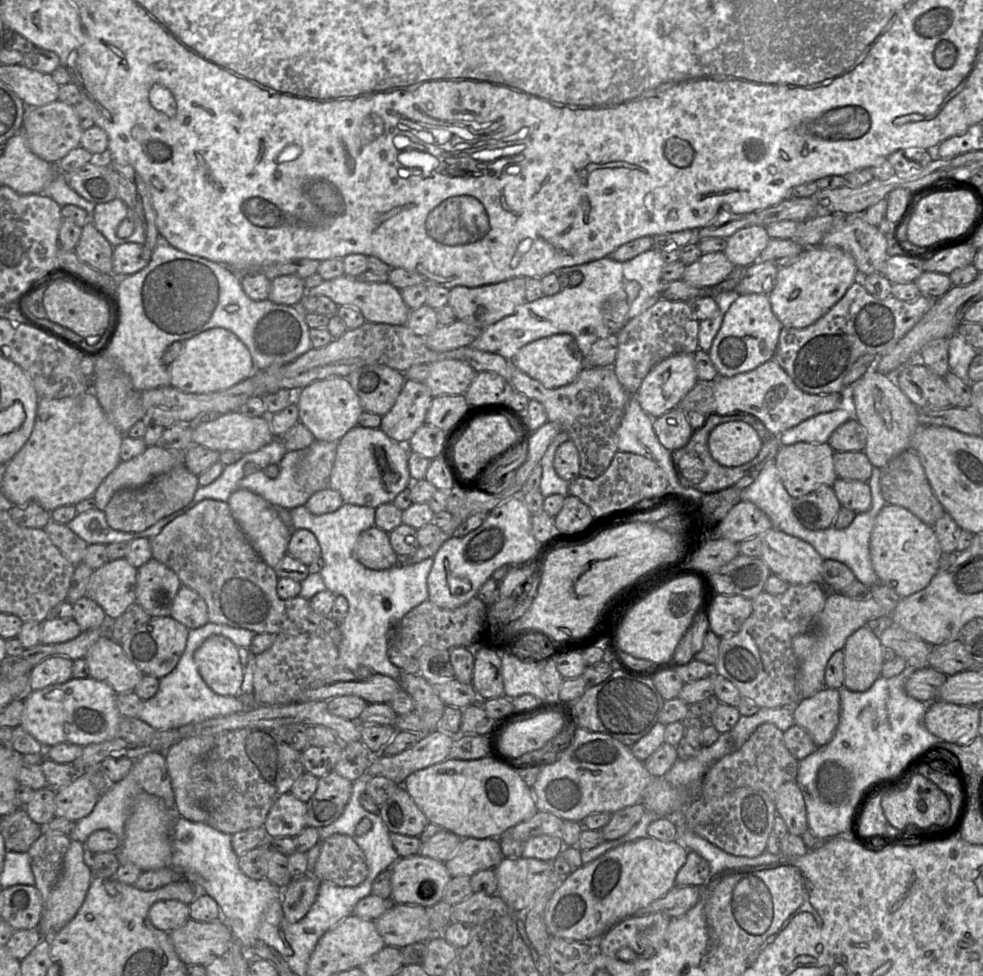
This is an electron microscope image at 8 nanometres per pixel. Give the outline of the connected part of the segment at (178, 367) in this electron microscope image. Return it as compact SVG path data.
M215 327L184 341L182 352L169 366L170 385L185 393L213 393L244 381L254 370L245 344L233 332Z

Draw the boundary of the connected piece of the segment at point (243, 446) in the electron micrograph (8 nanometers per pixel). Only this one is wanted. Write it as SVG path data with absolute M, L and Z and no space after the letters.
M239 411L222 414L211 422L194 423L192 431L192 445L219 452L255 452L274 439L267 417L249 417Z

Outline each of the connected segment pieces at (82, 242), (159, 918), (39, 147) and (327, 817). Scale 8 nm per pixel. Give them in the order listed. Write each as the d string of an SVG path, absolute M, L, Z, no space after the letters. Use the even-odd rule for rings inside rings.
M90 220L82 227L74 251L91 267L102 273L112 273L114 248Z
M159 900L150 907L148 918L156 929L171 932L190 919L189 905L177 900Z
M60 100L40 107L27 107L23 128L32 152L43 160L55 165L72 149L80 146L84 132L74 107Z
M334 770L319 778L317 790L306 802L307 826L320 828L336 821L352 793L353 782Z

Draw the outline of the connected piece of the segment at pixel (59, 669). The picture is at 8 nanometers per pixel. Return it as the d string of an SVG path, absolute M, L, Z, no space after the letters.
M52 656L41 661L30 672L29 691L62 684L73 678L73 661L64 656Z

